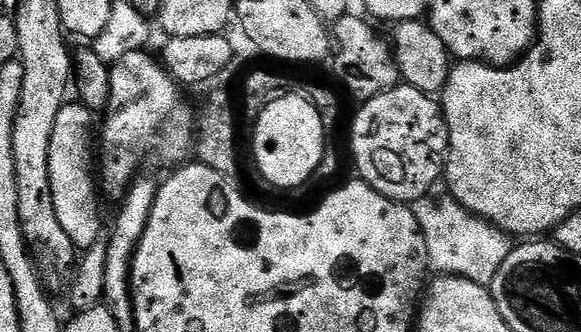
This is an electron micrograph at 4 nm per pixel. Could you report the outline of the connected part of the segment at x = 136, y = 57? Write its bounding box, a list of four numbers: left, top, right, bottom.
[100,50,196,198]

